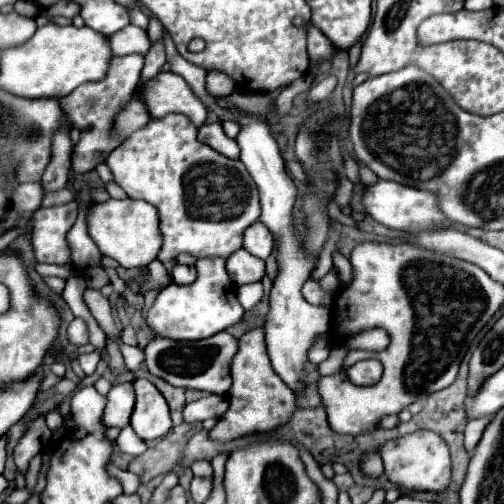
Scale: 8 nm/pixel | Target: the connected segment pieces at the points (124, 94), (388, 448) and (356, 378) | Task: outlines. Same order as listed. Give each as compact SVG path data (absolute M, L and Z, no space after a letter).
M141 55L113 57L111 59L111 69L107 71L107 77L103 81L81 85L79 89L75 89L75 93L69 93L67 97L59 99L61 109L65 111L69 121L81 131L81 139L73 145L73 153L71 153L73 173L93 171L117 147L117 139L111 135L113 117L129 101L131 91L139 81L141 69L143 69L143 57Z
M427 429L407 433L399 439L391 439L379 447L379 455L385 463L387 479L399 489L437 489L447 491L451 483L451 453L447 443Z
M375 359L359 361L359 363L351 365L351 367L347 367L345 373L347 373L347 379L353 381L353 385L369 387L369 385L375 385L381 379L383 365L379 365L379 361L375 361Z

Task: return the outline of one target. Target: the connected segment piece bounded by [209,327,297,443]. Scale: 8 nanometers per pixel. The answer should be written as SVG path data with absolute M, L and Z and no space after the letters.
M263 327L247 331L239 339L239 351L231 365L231 377L233 377L233 385L227 393L229 409L227 413L223 413L217 425L209 429L209 437L213 441L227 443L253 433L271 433L293 417L293 411L297 409L295 395L279 377L275 377L275 371L267 355Z

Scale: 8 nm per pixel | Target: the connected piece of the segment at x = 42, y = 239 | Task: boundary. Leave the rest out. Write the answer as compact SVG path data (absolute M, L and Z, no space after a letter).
M75 201L55 207L41 207L35 211L33 249L37 263L53 263L53 265L71 263L67 231L73 227L75 217L77 217Z

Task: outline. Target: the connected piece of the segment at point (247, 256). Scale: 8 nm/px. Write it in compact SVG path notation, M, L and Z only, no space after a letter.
M239 249L227 257L227 273L237 285L261 281L265 275L265 261L253 257L249 251Z

